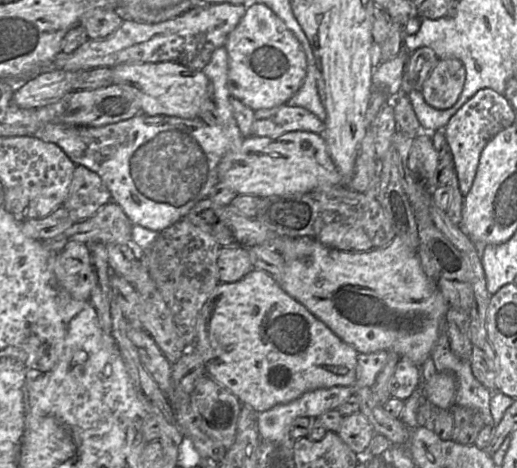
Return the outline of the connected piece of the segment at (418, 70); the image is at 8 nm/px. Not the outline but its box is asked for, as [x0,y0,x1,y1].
[404,47,439,93]

